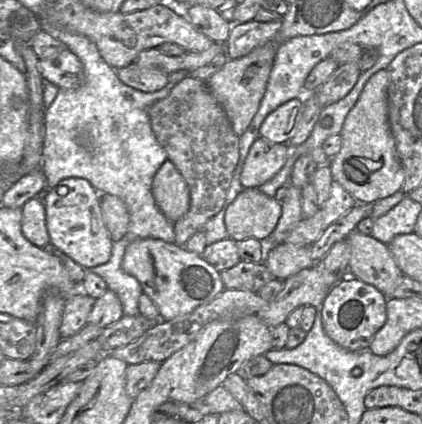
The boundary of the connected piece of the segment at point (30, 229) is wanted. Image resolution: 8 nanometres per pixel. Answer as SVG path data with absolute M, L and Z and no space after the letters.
M35 197L24 204L21 230L25 238L37 247L43 249L50 243L43 201Z

